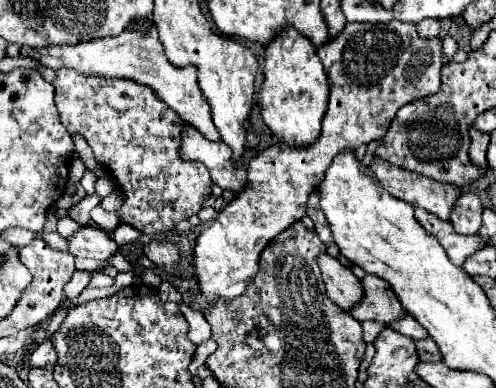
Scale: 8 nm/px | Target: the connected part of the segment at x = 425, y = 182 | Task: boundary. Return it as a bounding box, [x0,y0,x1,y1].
[370,156,462,220]

